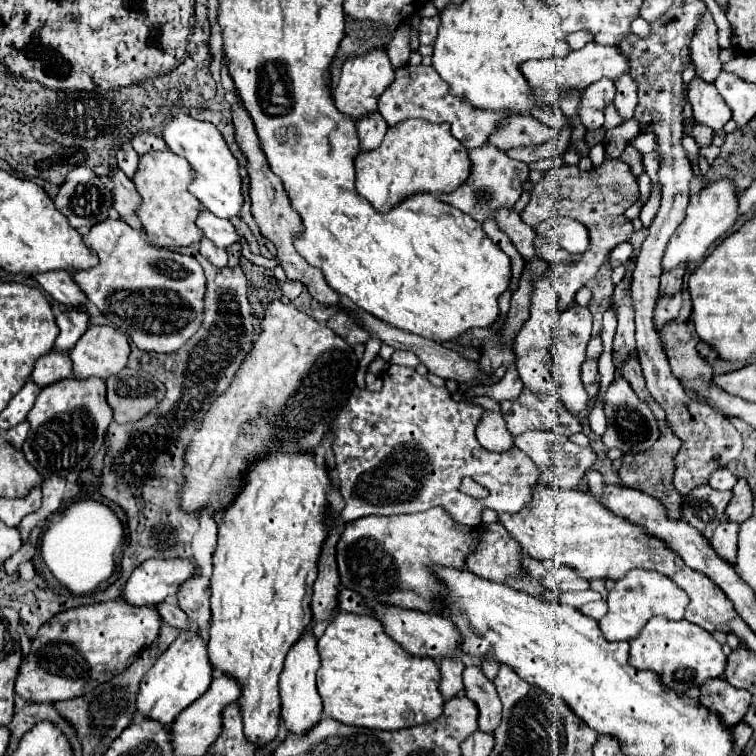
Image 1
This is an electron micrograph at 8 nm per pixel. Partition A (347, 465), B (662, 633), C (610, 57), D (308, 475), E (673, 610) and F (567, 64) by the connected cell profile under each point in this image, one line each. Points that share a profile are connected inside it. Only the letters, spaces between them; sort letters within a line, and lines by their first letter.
A
B
C F
D
E

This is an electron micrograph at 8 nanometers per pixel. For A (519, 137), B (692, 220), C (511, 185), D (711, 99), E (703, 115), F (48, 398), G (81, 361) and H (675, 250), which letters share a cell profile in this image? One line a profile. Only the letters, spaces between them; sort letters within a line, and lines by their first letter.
A
B H
C
D E
F
G

